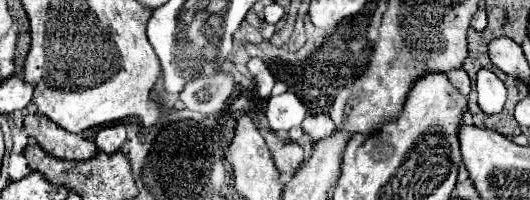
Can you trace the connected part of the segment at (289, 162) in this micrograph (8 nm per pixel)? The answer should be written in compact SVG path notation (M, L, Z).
M287 142L285 146L281 146L279 150L273 152L273 160L279 172L287 172L287 174L295 174L299 170L299 166L303 164L303 148L299 144Z

